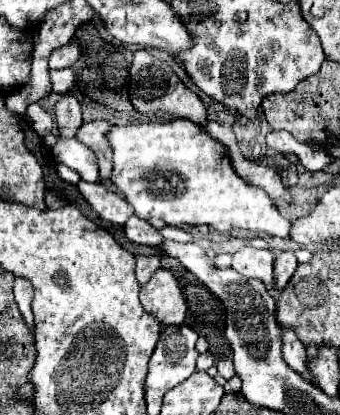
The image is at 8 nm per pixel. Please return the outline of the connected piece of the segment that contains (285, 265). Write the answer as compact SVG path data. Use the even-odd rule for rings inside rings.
M283 251L277 259L275 259L275 295L281 293L287 285L287 281L291 279L291 275L297 269L297 259L293 255L293 251Z

